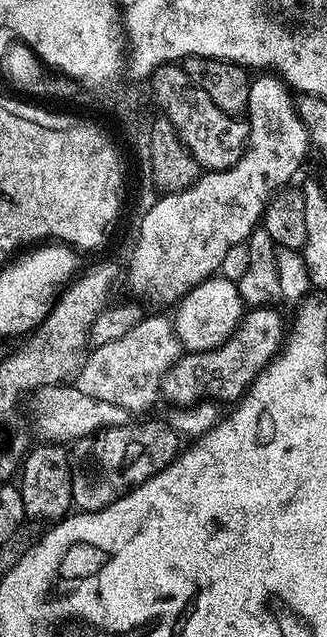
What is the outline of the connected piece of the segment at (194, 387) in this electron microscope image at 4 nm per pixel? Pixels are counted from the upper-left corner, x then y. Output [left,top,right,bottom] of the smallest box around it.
[161,308,285,408]

